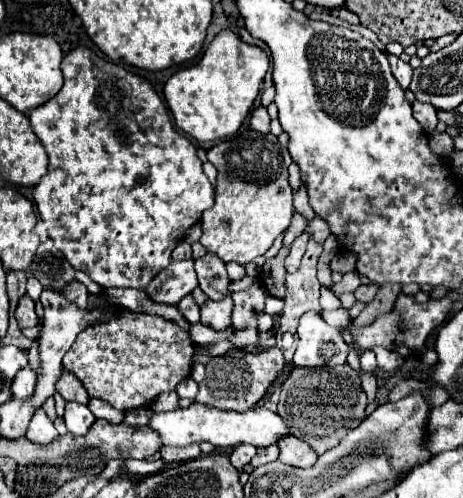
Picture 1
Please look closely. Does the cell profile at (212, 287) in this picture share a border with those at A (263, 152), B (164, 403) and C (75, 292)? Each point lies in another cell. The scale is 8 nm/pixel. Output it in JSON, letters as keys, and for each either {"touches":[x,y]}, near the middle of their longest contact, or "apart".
{"A":{"touches":[217,256]},"B":"apart","C":"apart"}

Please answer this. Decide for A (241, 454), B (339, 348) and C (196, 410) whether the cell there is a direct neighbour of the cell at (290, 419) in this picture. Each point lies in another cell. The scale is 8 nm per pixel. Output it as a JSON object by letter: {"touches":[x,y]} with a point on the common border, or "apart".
{"A":"apart","B":{"touches":[321,366]},"C":{"touches":[284,422]}}

